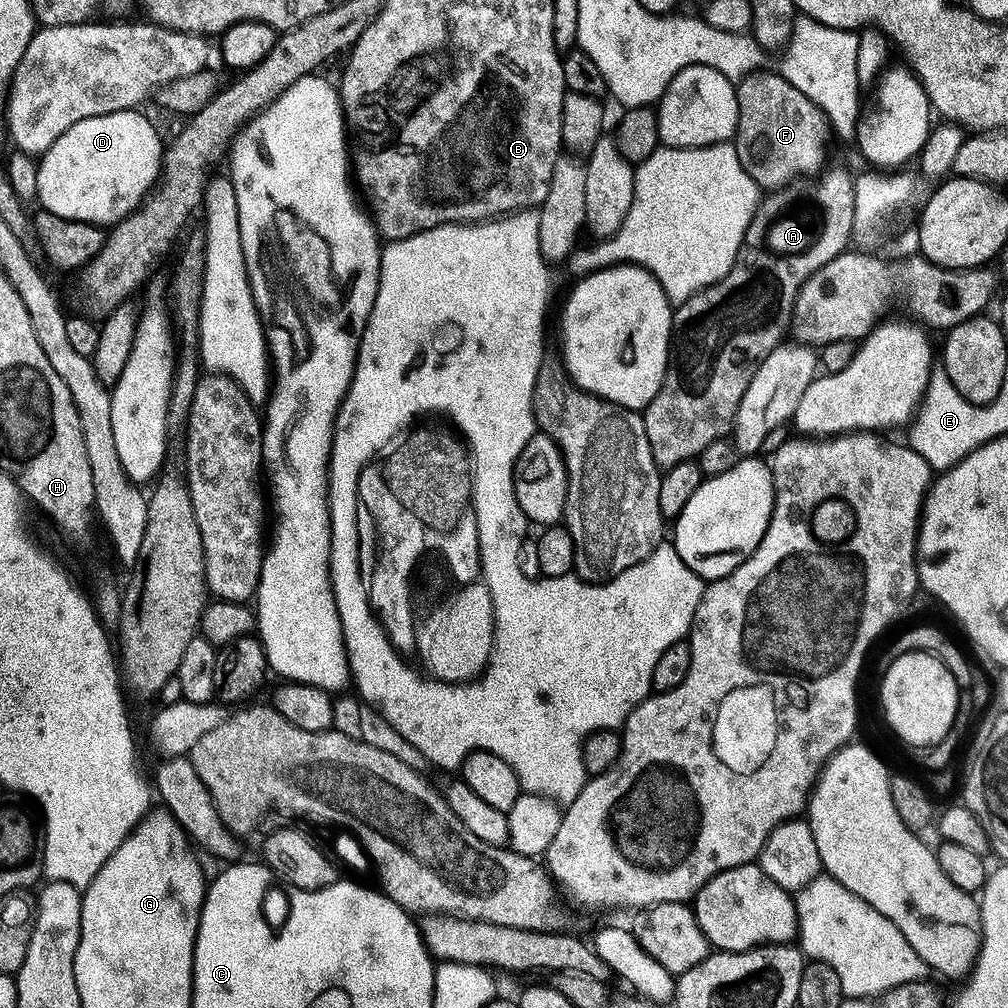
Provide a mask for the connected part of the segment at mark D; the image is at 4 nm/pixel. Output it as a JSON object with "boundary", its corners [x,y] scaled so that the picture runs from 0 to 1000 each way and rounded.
{"boundary":[[[130,109],[85,117],[69,125],[65,133],[49,145],[47,151],[39,156],[40,168],[36,171],[36,187],[40,189],[45,211],[66,218],[85,218],[89,222],[112,224],[140,203],[160,178],[164,144],[159,143],[150,121],[138,113],[138,110]]]}

